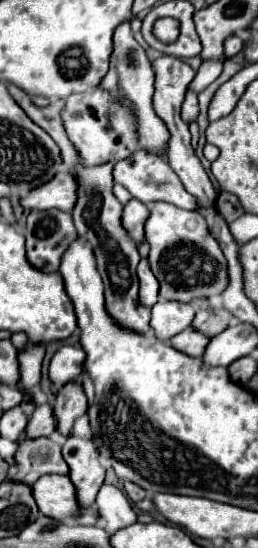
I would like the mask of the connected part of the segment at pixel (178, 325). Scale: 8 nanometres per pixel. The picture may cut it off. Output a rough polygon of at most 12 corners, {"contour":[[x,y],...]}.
{"contour":[[159,299],[151,327],[169,341],[191,327],[195,309],[187,303]]}

